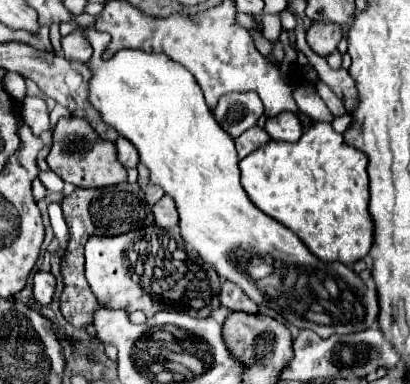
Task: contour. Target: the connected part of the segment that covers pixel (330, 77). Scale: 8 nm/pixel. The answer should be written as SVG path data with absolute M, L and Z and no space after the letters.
M297 18L299 20L299 26L297 26L297 30L295 30L295 44L297 44L297 48L309 58L309 62L313 64L313 68L317 70L317 74L319 74L319 78L343 100L343 104L345 104L345 110L347 110L347 114L351 114L353 110L355 110L355 98L357 98L357 90L355 90L355 80L353 78L349 78L349 72L347 70L331 70L329 66L327 66L327 62L325 62L325 58L321 58L319 54L315 54L309 46L307 46L307 42L305 42L305 28L303 28L303 20L301 18Z

